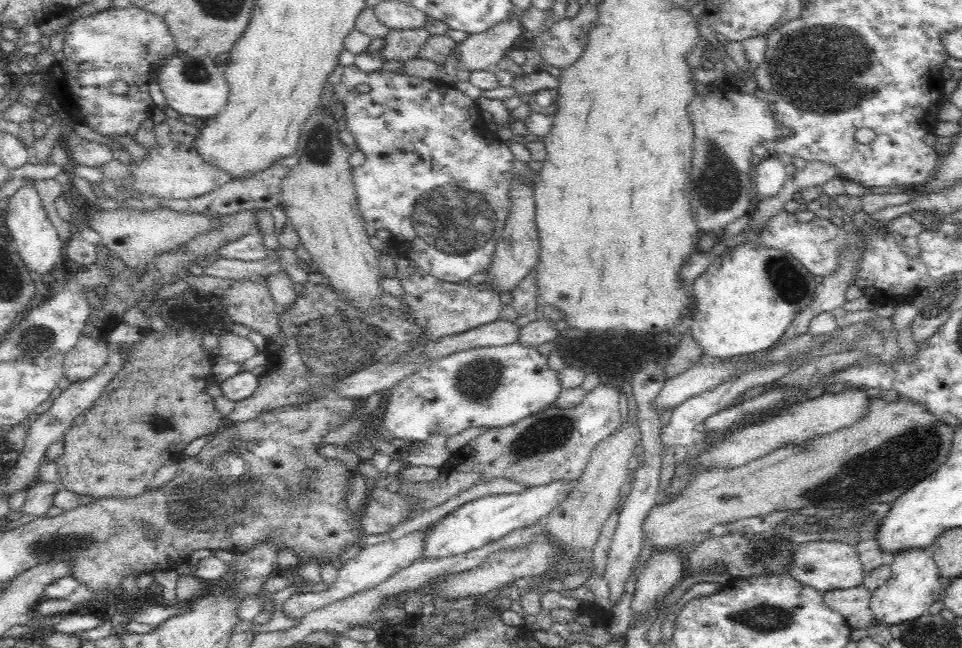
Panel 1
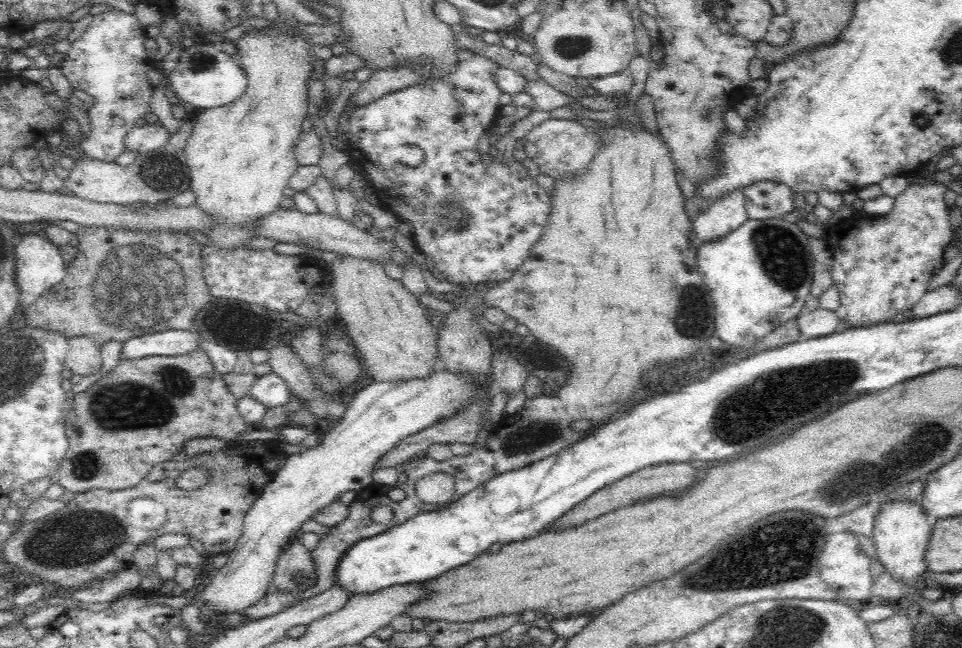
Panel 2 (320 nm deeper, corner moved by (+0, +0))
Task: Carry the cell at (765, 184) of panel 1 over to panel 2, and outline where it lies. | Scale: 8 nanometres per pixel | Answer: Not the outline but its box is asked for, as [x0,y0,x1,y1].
[741,181,797,220]

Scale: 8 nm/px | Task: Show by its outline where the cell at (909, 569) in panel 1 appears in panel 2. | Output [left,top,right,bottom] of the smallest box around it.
[873,499,933,587]

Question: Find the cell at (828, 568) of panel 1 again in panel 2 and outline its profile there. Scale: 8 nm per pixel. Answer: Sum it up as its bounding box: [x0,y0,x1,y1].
[819,530,873,606]

